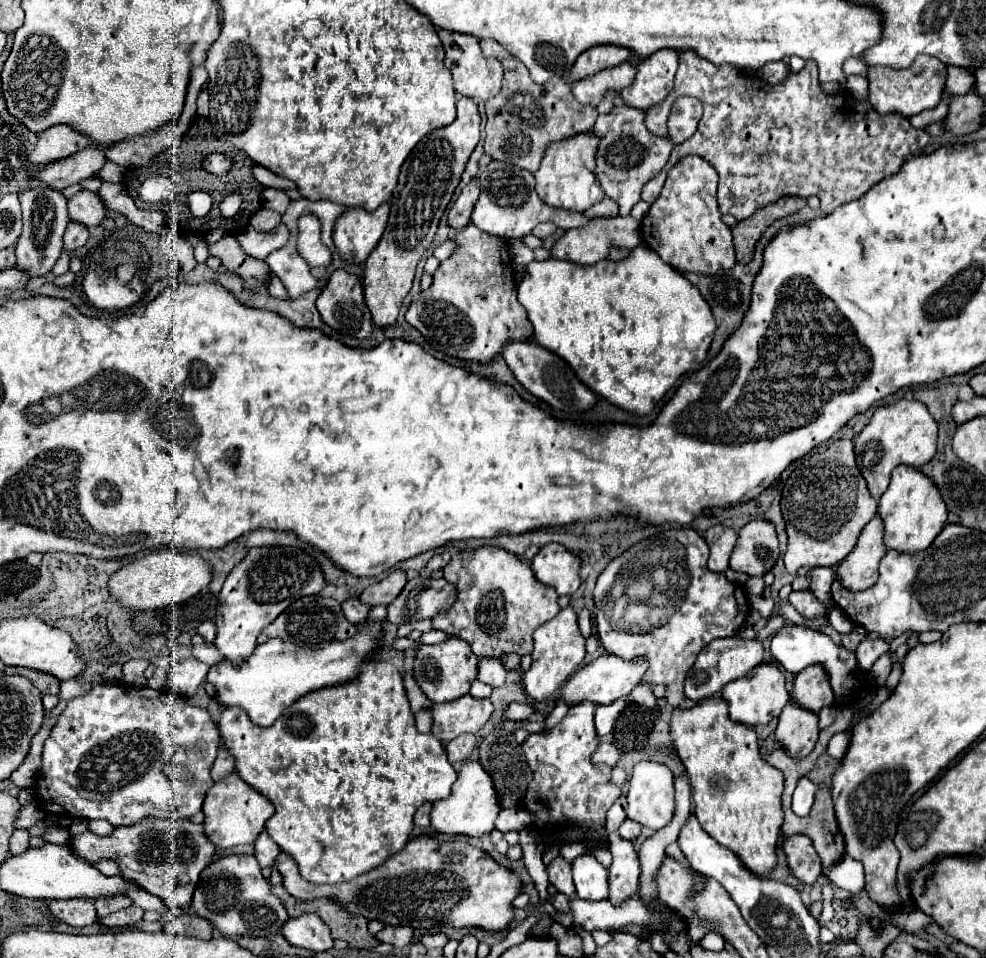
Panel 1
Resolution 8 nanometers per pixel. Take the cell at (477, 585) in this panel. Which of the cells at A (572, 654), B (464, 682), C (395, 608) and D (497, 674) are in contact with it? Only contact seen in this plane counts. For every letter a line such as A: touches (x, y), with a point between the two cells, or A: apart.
A: touches (538, 627)
B: touches (467, 643)
C: touches (455, 598)
D: touches (489, 656)

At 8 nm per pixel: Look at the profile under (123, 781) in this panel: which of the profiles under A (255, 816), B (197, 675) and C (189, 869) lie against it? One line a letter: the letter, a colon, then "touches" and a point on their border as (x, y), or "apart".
A: touches (205, 794)
B: touches (177, 694)
C: touches (152, 817)

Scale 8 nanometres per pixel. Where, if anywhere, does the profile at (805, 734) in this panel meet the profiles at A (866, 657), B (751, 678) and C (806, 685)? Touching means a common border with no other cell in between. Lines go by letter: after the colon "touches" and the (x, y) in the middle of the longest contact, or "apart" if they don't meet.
A: apart
B: touches (783, 708)
C: touches (803, 706)

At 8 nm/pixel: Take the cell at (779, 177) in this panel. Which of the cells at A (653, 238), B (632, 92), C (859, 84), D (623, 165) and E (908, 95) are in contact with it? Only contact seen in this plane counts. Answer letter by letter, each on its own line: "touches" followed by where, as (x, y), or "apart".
A: touches (703, 159)
B: touches (672, 85)
C: touches (854, 98)
D: touches (658, 171)
E: touches (885, 113)

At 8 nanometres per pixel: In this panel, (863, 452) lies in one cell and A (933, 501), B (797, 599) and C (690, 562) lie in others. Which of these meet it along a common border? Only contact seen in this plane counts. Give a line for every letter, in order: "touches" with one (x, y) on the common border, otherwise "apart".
A: touches (892, 475)
B: apart
C: apart

